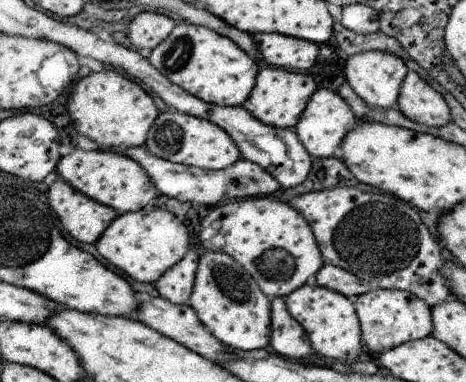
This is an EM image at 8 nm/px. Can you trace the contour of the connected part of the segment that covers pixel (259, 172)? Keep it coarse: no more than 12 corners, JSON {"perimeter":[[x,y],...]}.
{"perimeter":[[109,149],[137,161],[159,194],[205,204],[275,194],[279,181],[239,159],[203,170],[151,154]]}

